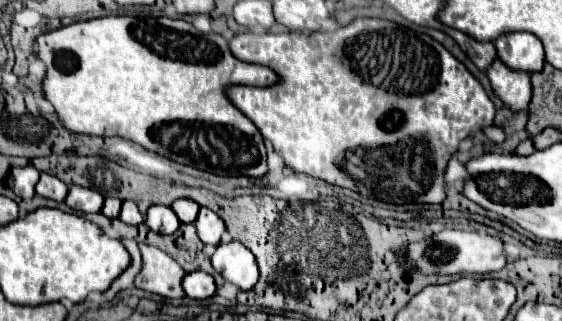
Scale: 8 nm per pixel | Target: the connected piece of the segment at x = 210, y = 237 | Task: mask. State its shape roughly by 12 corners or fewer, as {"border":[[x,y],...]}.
{"border":[[200,207],[194,221],[198,237],[218,245],[224,221],[210,209]]}

